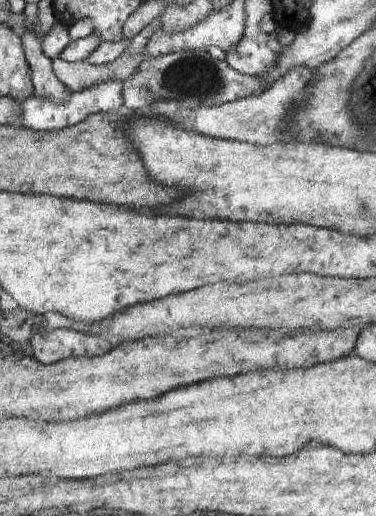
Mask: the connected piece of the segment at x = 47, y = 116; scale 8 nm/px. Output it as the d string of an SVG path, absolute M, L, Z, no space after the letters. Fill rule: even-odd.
M110 78L106 82L98 82L92 88L84 88L80 92L70 90L66 102L62 102L62 104L58 104L58 102L54 104L52 100L42 100L42 98L36 98L32 95L19 102L20 108L22 108L22 118L20 118L20 122L16 122L16 126L40 132L50 132L74 126L74 124L78 124L96 113L123 111L124 96L122 96L122 90L124 90L124 82L118 78Z

